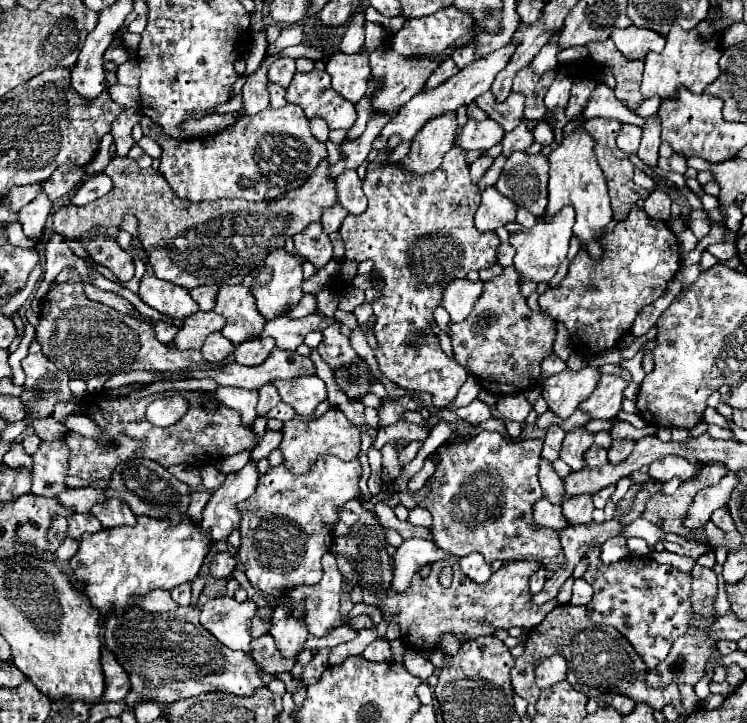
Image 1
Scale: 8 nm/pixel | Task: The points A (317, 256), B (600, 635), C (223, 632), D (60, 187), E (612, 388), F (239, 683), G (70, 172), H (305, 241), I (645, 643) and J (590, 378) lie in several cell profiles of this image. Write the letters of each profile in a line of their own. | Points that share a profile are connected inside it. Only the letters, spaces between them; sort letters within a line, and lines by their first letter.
A H
B
C
D G
E
F
I
J

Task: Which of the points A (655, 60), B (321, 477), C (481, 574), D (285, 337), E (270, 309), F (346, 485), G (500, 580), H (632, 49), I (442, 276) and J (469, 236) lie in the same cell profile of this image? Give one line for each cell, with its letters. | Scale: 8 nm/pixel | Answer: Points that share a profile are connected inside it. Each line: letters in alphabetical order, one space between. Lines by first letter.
A
B F
C
D
E
G
H
I J

